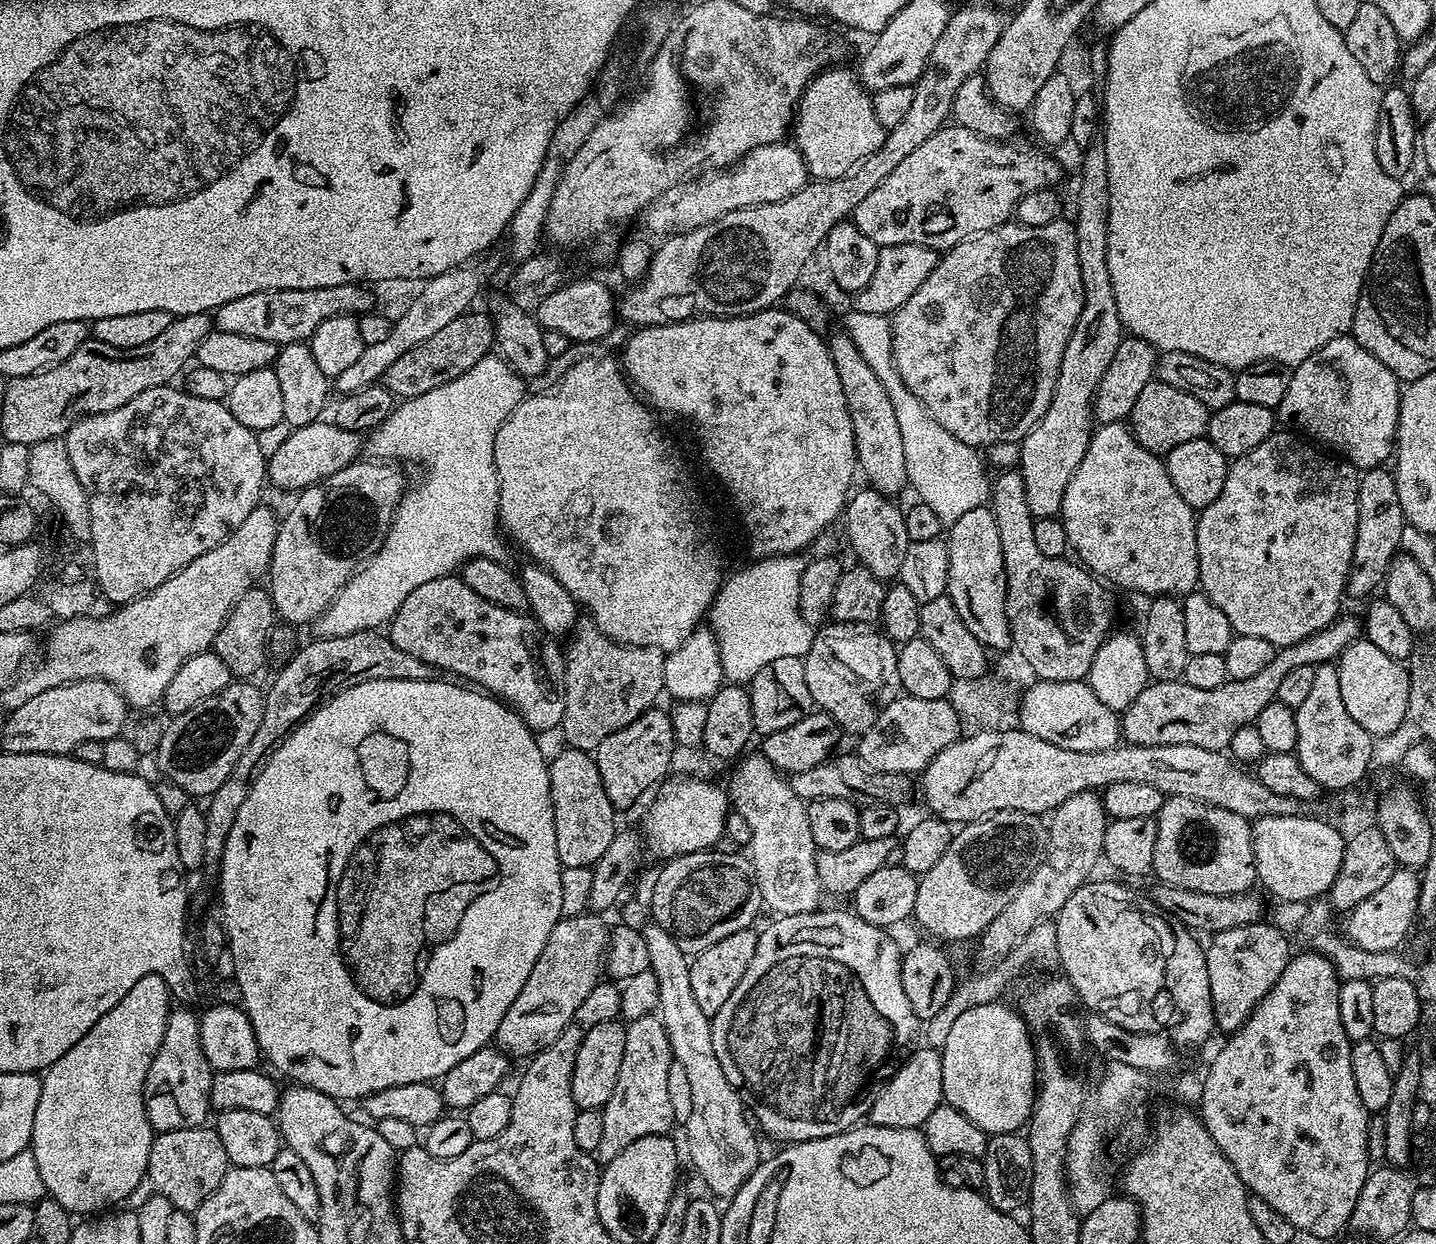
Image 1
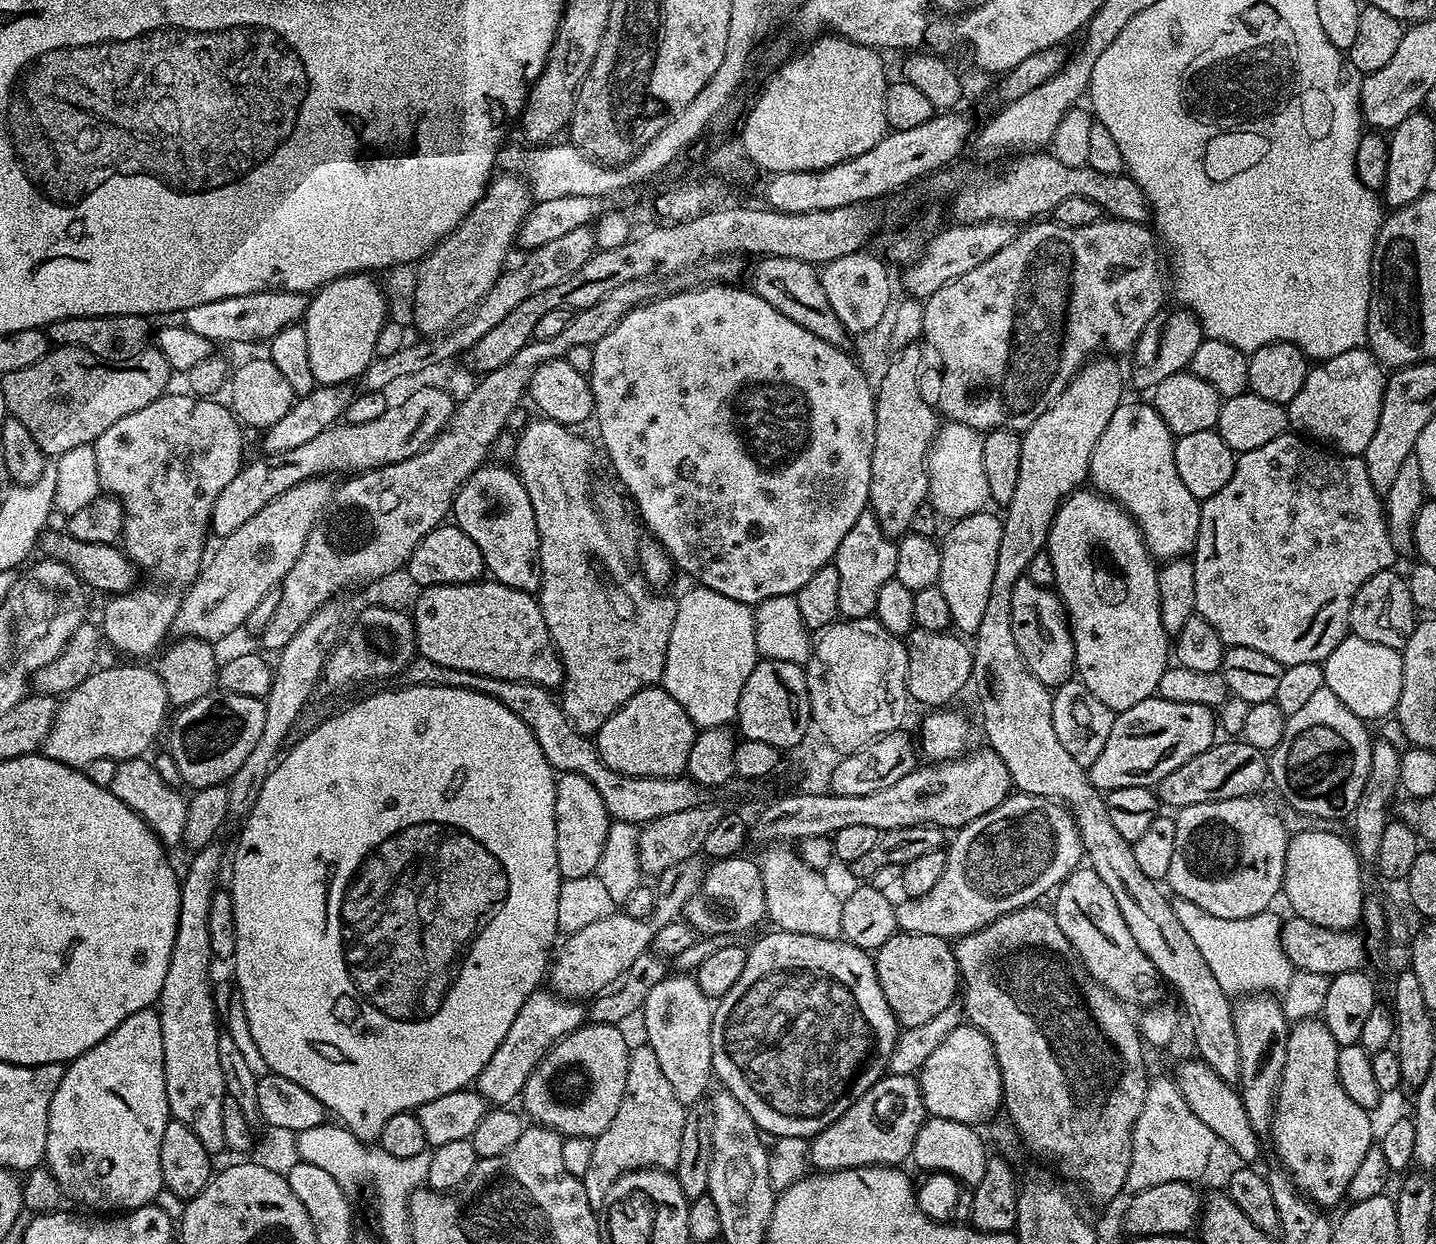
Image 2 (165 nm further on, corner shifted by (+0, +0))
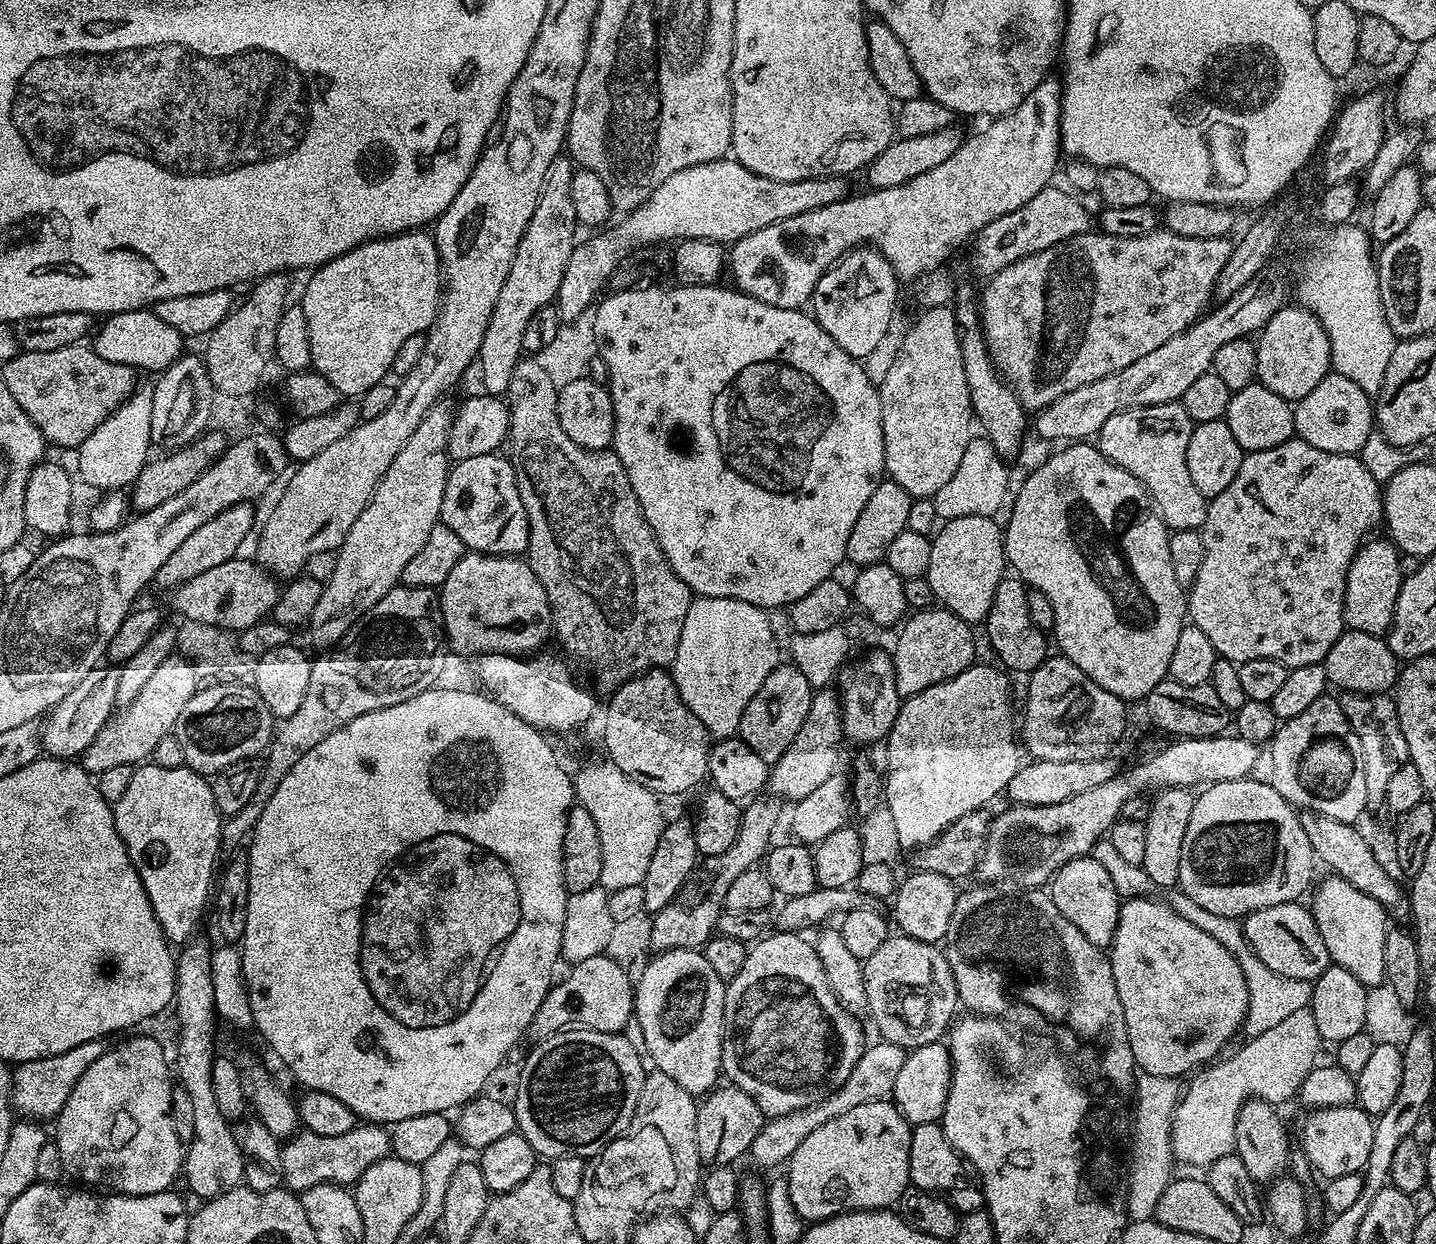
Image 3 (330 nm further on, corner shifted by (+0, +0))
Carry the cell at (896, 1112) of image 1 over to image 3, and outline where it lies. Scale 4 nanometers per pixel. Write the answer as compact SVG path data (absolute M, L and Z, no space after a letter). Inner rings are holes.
M885 1098L874 1102L865 1102L863 1106L857 1106L854 1110L849 1110L847 1114L838 1114L838 1118L830 1118L830 1122L818 1126L818 1130L814 1130L814 1134L806 1134L806 1138L802 1138L802 1146L798 1146L798 1150L794 1150L794 1154L786 1165L786 1171L788 1171L786 1180L789 1186L790 1200L802 1220L815 1222L829 1220L831 1216L837 1216L843 1212L865 1212L875 1208L891 1209L899 1201L900 1195L910 1187L910 1138L912 1137L912 1130L913 1125L908 1123L908 1119L902 1115L895 1103L891 1099Z

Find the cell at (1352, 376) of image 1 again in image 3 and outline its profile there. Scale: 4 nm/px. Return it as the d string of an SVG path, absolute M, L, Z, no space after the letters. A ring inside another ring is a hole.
M1330 372L1318 382L1314 390L1293 407L1295 435L1327 453L1357 455L1363 448L1375 425L1374 406L1360 386L1345 375Z

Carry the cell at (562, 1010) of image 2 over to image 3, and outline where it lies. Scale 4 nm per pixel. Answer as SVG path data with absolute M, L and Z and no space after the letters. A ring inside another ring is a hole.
M602 955L595 956L594 958L586 958L586 962L578 962L577 964L571 965L570 971L572 973L569 974L565 980L557 979L555 983L553 983L552 987L548 989L548 993L546 994L546 998L542 998L542 1006L538 1006L538 1014L534 1014L534 1018L532 1019L532 1027L530 1029L531 1035L536 1035L536 1038L543 1038L545 1036L553 1036L556 1032L562 1032L566 1028L589 1028L590 1030L598 1030L599 1032L619 1032L623 1033L625 1031L624 1027L629 1023L630 1025L634 1020L634 980L630 975L630 972L623 968L618 962L614 961L614 959Z

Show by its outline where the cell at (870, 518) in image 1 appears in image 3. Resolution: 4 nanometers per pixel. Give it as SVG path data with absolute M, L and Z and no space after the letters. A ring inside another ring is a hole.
M925 307L924 313L913 322L908 328L908 333L900 340L900 349L896 352L896 357L892 360L892 365L884 372L884 381L879 381L878 391L880 394L880 405L882 406L882 434L884 435L884 470L887 479L898 482L898 486L902 486L907 492L909 492L914 498L932 498L935 497L938 490L942 490L942 486L946 486L946 482L950 482L950 478L954 478L954 470L958 470L959 464L962 462L962 454L966 454L966 446L972 439L974 439L974 432L972 432L972 424L974 428L974 413L972 410L972 403L970 402L970 390L968 389L968 383L966 382L966 366L964 365L964 359L962 358L962 346L960 345L961 327L956 323L956 314L951 307Z

